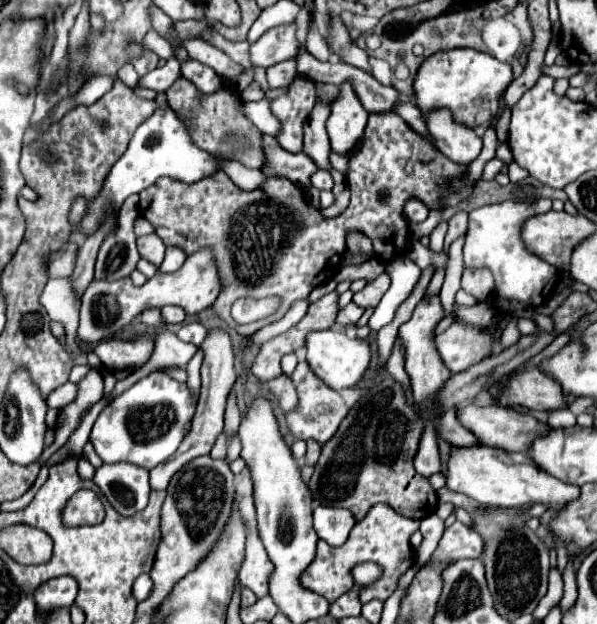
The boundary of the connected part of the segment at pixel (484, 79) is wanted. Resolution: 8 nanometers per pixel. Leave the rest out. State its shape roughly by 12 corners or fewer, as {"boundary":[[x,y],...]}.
{"boundary":[[473,48],[429,56],[417,106],[491,126],[511,64]]}

